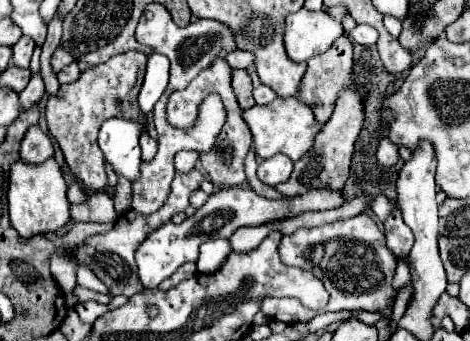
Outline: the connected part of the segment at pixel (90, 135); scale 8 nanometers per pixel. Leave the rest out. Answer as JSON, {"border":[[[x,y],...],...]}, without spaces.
{"border":[[[137,50],[113,56],[107,62],[81,72],[75,82],[61,84],[57,96],[49,96],[47,100],[49,132],[63,150],[67,166],[87,190],[103,190],[109,184],[105,172],[105,156],[97,144],[101,124],[117,116],[125,120],[139,120],[143,132],[147,130],[147,116],[141,114],[141,108],[137,104],[137,96],[145,76],[145,60],[147,56]]]}

